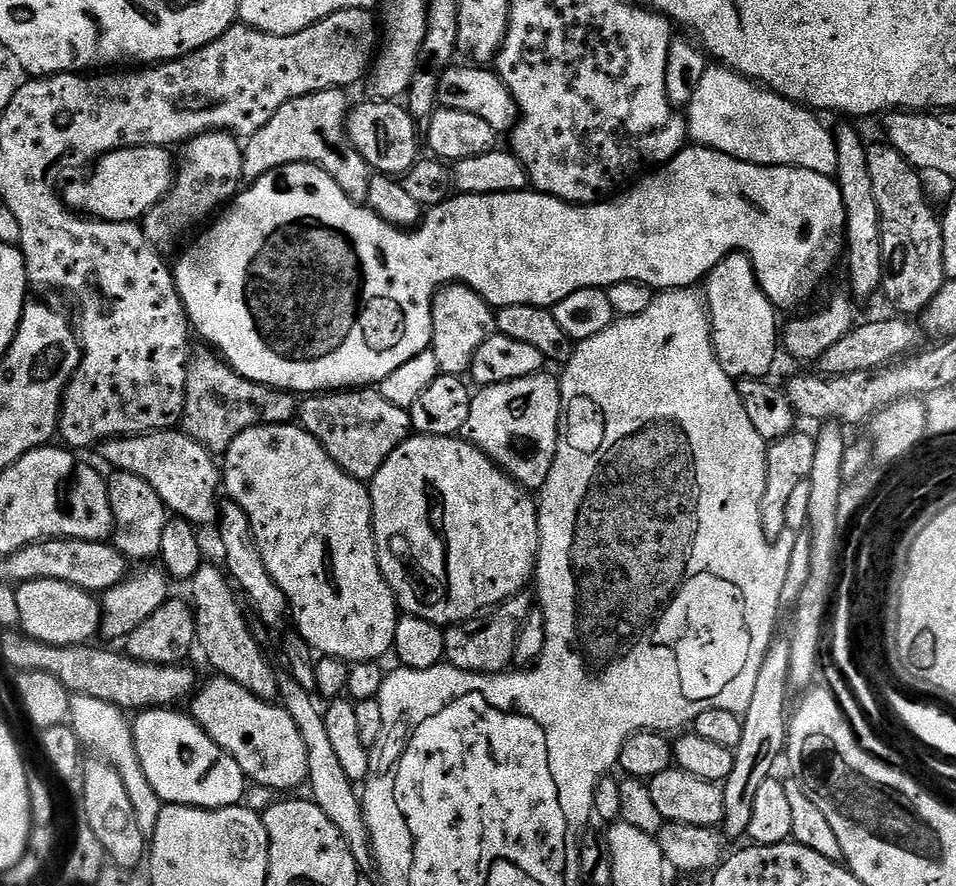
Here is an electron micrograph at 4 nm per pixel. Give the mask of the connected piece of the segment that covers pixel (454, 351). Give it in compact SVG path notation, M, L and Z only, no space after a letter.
M445 284L436 290L432 299L432 343L430 350L438 358L438 366L445 376L463 377L472 367L478 346L496 332L496 318L491 304L483 300L465 284Z

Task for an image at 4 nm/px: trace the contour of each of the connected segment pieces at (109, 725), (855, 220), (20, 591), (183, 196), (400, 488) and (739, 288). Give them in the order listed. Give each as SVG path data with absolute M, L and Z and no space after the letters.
M90 694L70 695L70 710L68 711L67 723L76 731L81 745L92 751L93 757L105 760L112 766L122 778L126 786L126 794L130 794L130 803L134 805L134 814L138 818L138 827L141 828L145 838L154 834L154 826L158 826L158 814L162 802L158 794L146 782L146 776L142 774L142 768L138 762L136 743L132 737L131 719L127 720L125 709L114 706L110 702L102 702L98 698L90 698Z
M844 122L844 125L838 130L835 129L834 132L838 152L838 170L834 179L840 185L842 202L848 211L844 238L846 241L846 261L848 260L848 280L852 283L853 293L851 292L851 295L857 301L860 301L868 300L875 292L879 293L881 291L883 282L882 234L880 233L880 219L878 218L878 201L874 199L874 186L870 183L870 166L866 166L866 158L868 157L866 140L860 137L858 129L851 128L848 124L851 123Z
M31 580L16 588L23 635L47 644L87 644L100 631L100 600L91 592L57 580Z
M207 132L201 136L193 136L183 145L182 151L184 161L181 164L179 161L175 169L171 188L144 215L142 221L144 237L153 248L164 254L168 254L175 246L176 239L183 232L190 231L195 224L203 225L213 213L223 209L241 191L244 180L244 149L235 135L227 132Z
M413 435L404 440L390 458L378 470L378 474L370 481L372 493L372 533L376 539L376 557L380 563L382 574L391 586L396 596L397 605L407 615L417 616L441 626L463 624L502 603L511 596L525 591L529 587L536 570L536 559L540 553L540 527L538 526L538 504L532 500L527 491L521 488L515 480L506 475L501 468L497 468L494 461L485 452L468 443L467 439L455 436L421 436Z
M743 252L730 253L708 273L703 288L702 296L712 321L712 348L716 351L721 373L737 382L765 379L776 360L778 309L766 298L750 258Z

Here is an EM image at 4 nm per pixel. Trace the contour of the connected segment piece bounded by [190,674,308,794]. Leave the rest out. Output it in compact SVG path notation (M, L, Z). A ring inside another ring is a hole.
M219 674L209 675L209 680L199 685L191 697L190 715L199 728L217 744L234 762L238 762L253 785L271 788L273 793L288 794L291 788L304 788L308 782L308 759L306 758L306 742L302 742L302 734L298 734L298 726L294 726L294 718L286 714L282 706L259 700L250 690L242 690L238 682Z

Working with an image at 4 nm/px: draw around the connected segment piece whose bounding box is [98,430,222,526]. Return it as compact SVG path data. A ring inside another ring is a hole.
M183 430L146 432L142 436L129 436L119 440L106 440L98 452L104 455L109 469L138 474L142 482L150 482L162 498L164 507L173 517L189 520L194 526L215 525L220 519L222 503L222 472L218 460L202 445L194 442Z

